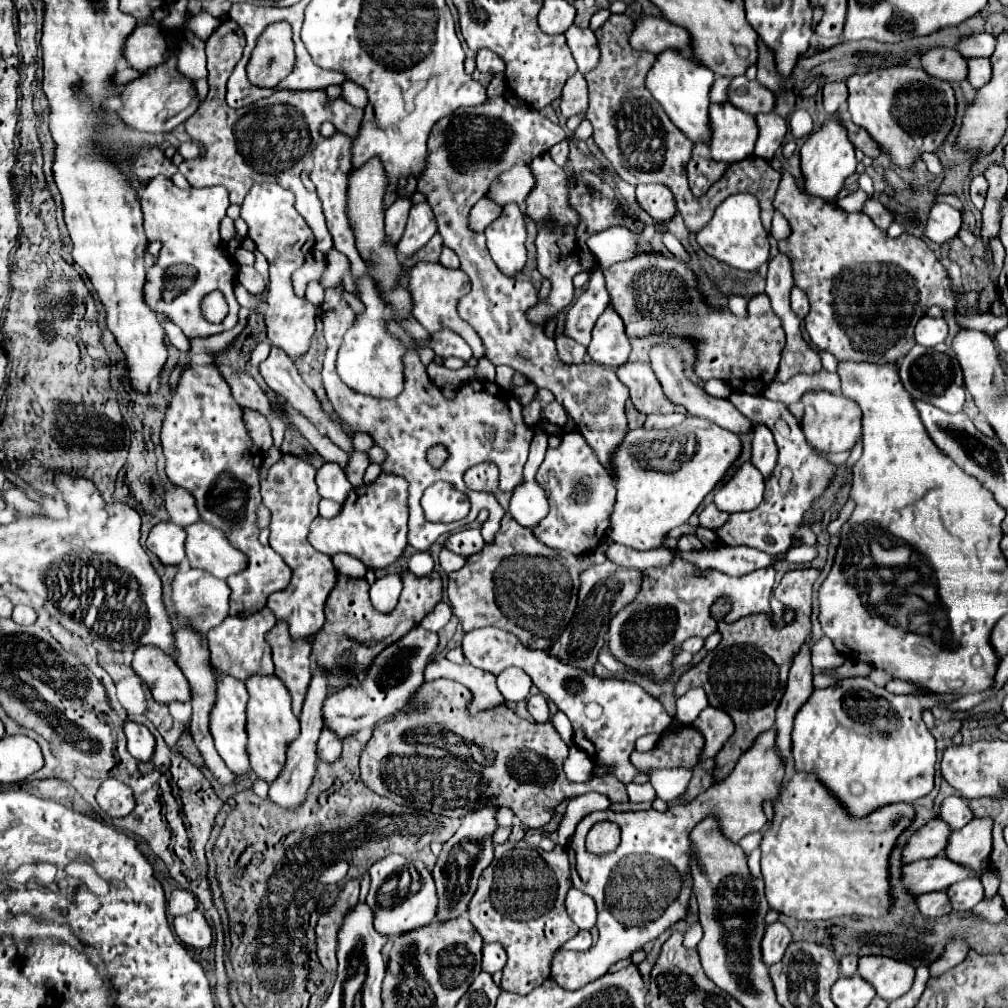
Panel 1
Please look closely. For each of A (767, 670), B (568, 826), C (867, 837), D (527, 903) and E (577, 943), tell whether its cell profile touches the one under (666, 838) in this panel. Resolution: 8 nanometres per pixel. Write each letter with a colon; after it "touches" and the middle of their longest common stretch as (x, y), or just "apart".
A: touches (744, 752)
B: touches (582, 819)
C: touches (778, 792)
D: touches (569, 866)
E: touches (577, 950)

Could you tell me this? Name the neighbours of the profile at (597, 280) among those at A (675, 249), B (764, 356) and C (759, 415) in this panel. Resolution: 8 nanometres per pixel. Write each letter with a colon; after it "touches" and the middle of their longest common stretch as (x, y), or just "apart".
A: apart
B: touches (606, 288)
C: apart

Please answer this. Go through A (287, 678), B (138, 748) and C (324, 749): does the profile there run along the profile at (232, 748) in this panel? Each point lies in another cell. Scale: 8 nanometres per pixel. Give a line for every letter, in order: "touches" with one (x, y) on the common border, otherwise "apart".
A: apart
B: apart
C: apart

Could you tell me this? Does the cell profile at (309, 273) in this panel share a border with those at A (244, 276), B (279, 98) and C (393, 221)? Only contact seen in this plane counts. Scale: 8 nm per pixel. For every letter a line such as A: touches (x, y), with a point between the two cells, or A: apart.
A: apart
B: touches (320, 250)
C: apart

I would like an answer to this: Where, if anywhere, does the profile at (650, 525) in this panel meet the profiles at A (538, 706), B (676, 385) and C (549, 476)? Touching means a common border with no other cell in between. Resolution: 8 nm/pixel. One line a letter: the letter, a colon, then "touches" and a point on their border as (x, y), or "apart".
A: apart
B: touches (715, 424)
C: touches (613, 505)

